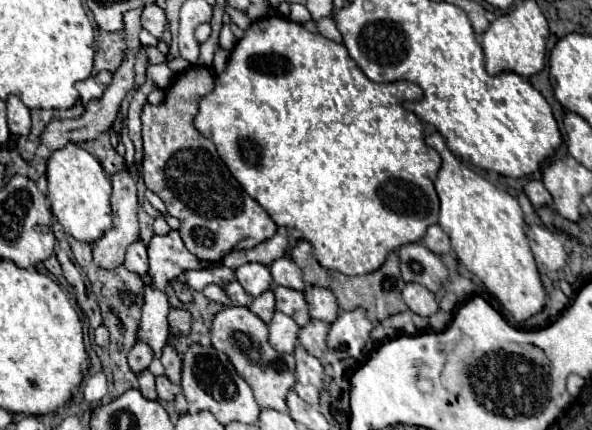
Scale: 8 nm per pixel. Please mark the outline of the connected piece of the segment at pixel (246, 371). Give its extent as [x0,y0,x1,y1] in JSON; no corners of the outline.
[212,307,294,413]

